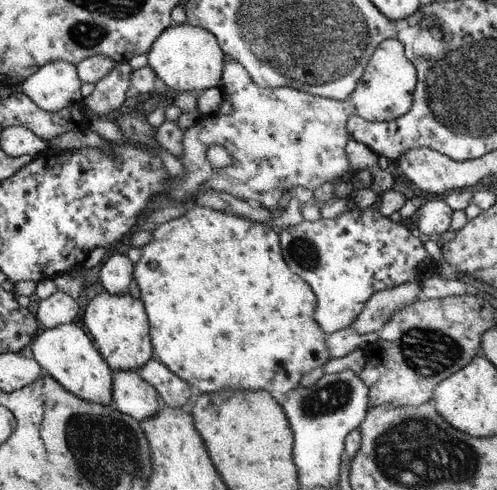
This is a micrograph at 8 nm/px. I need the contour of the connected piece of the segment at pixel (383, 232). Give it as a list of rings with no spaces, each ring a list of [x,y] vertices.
[[[351,204],[346,212],[336,218],[303,220],[300,224],[284,228],[279,239],[282,256],[290,270],[312,288],[316,296],[314,320],[327,335],[350,327],[373,294],[419,279],[420,264],[429,257],[423,238],[400,222],[395,223],[389,217],[382,216],[377,205],[359,209]]]

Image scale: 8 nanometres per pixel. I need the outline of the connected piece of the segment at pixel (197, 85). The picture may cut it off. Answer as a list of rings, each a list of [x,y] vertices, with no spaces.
[[[188,23],[172,24],[154,40],[150,52],[147,54],[148,66],[158,76],[166,88],[178,92],[195,92],[218,87],[221,84],[223,66],[226,56],[220,48],[220,44],[212,34],[205,28]]]

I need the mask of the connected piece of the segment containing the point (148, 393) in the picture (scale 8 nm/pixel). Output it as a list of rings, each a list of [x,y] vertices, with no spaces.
[[[120,370],[113,373],[112,405],[137,421],[148,419],[161,406],[160,396],[139,373]]]

